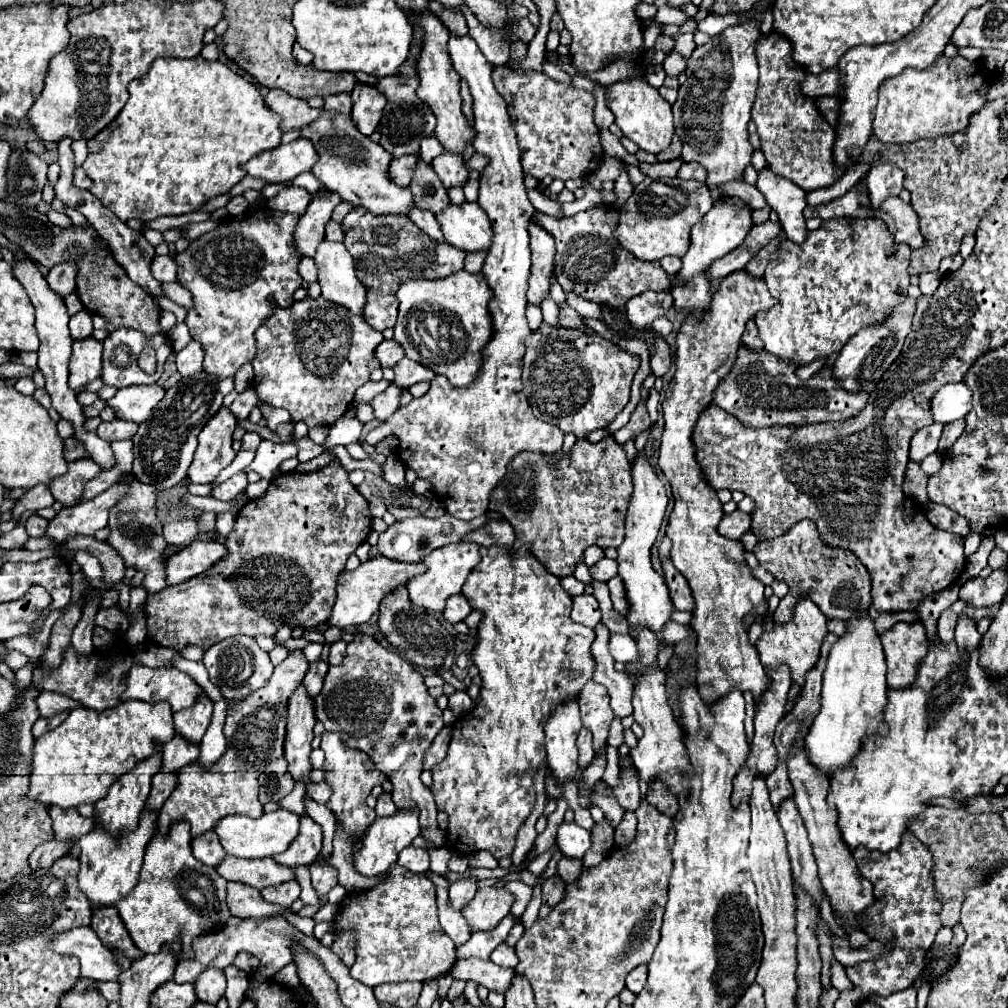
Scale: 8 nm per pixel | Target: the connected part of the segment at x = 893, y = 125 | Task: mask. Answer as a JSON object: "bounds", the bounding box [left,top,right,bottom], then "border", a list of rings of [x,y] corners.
{"bounds":[875,55,993,143],"border":[[[961,55],[939,59],[927,71],[907,69],[895,79],[883,81],[875,115],[875,137],[883,143],[911,143],[925,137],[963,131],[967,119],[985,103],[985,93],[993,81],[985,81],[987,69],[981,61],[967,61]]]}

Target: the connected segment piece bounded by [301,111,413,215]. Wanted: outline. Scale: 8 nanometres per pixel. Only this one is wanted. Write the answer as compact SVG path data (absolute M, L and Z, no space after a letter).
M323 111L319 119L301 129L301 137L307 137L315 151L319 153L319 161L313 165L313 175L325 185L329 191L337 191L343 201L365 207L375 215L407 215L413 207L413 195L405 187L395 187L387 175L387 163L391 163L391 155L369 137L361 135L353 125L351 117L339 115L335 111Z

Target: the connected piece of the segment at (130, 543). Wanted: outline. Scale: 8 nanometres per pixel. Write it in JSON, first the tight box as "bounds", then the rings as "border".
{"bounds":[107,473,167,593],"border":[[[131,473],[123,475],[119,481],[127,483],[129,489],[119,499],[119,503],[115,507],[111,507],[111,511],[109,511],[111,535],[109,535],[107,543],[123,557],[127,567],[135,567],[137,571],[145,573],[143,585],[147,587],[147,593],[161,591],[163,587],[167,587],[165,577],[163,577],[163,567],[165,567],[163,551],[167,549],[167,543],[161,535],[161,521],[157,519],[157,513],[155,513],[155,501],[159,497],[159,491],[153,485],[139,483]]]}

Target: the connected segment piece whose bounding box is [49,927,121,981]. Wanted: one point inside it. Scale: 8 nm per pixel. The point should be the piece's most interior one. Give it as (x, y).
(97, 962)

